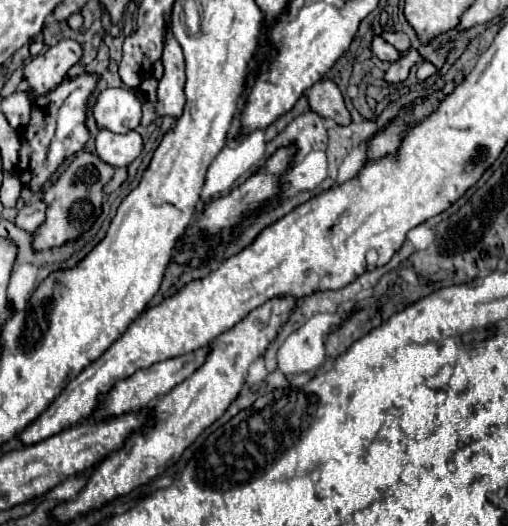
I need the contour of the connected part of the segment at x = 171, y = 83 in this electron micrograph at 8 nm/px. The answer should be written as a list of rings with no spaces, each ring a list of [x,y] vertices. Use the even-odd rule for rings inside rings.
[[[167,29],[165,43],[163,43],[163,77],[157,85],[157,99],[155,103],[143,103],[143,119],[141,125],[149,125],[157,117],[179,117],[185,107],[185,61],[179,43],[175,41],[173,33]]]

